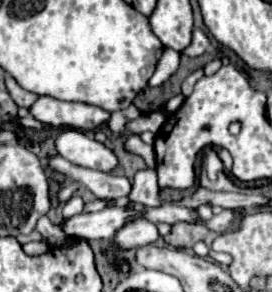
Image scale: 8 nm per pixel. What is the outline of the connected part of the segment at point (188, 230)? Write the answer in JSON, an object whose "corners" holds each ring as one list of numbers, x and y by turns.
{"corners":[[181,222,181,224,173,224,171,234,165,236,165,242,175,248,191,248,195,242,203,240,207,246,211,246,215,236,217,236,215,232,211,232,209,228,205,228,201,224]]}

